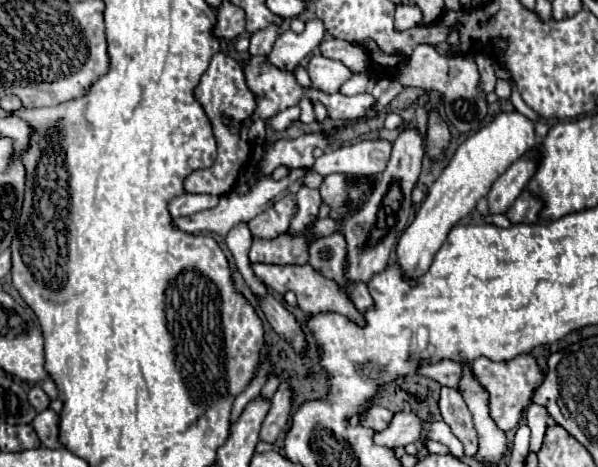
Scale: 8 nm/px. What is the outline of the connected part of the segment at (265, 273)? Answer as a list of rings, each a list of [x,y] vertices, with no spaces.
[[[252,263],[250,265],[258,281],[262,281],[266,287],[272,287],[274,291],[294,291],[298,305],[306,313],[324,313],[334,311],[344,315],[346,319],[352,319],[358,327],[364,327],[364,315],[354,307],[354,303],[338,289],[338,285],[326,277],[322,277],[318,271],[314,271],[308,263],[306,265],[266,265],[266,263]]]

